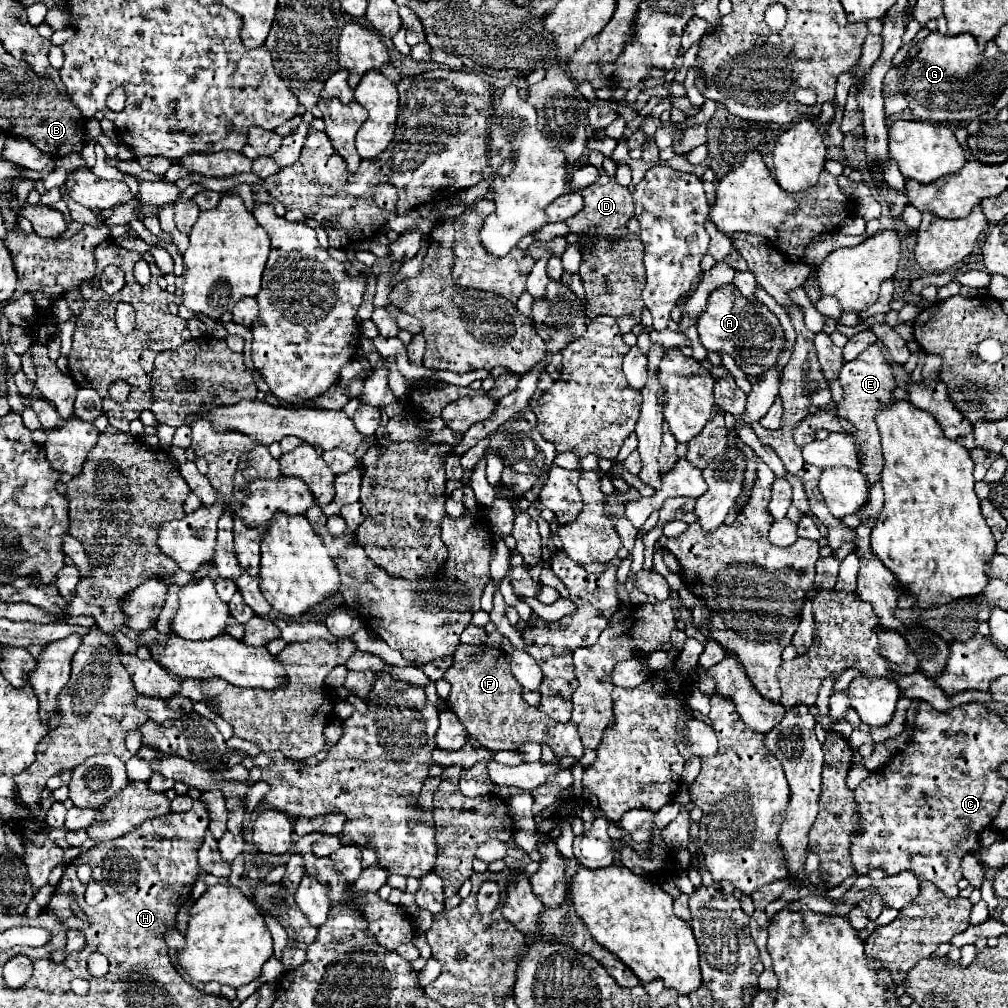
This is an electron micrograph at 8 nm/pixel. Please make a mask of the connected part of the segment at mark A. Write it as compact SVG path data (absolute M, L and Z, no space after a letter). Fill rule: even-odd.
M722 285L716 291L712 291L712 295L708 297L704 313L700 313L700 317L698 317L696 327L700 333L700 341L708 351L718 351L718 353L726 351L726 353L734 355L736 363L748 375L760 375L760 373L764 373L764 369L772 367L772 361L776 359L776 353L780 351L780 337L784 335L784 329L780 327L780 321L776 319L776 315L770 311L764 311L764 305L762 305L762 313L754 315L750 301L744 297L738 297L736 285Z

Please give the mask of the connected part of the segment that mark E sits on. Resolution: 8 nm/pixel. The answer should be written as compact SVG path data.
M878 343L868 345L854 361L846 361L840 369L840 383L844 387L844 399L836 407L836 415L848 419L856 427L856 447L860 461L864 465L862 473L868 477L868 483L872 485L882 469L882 453L880 453L880 433L876 427L876 411L880 405L888 403L892 399L892 389L894 389L894 375L892 375L892 365L884 357L884 351Z

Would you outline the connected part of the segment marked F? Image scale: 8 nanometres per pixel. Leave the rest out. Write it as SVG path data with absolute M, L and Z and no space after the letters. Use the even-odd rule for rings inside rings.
M460 643L454 653L454 661L444 673L444 679L452 685L448 695L448 709L452 709L460 721L466 723L468 731L490 749L510 749L518 751L522 743L536 741L540 745L550 745L556 757L582 757L584 745L578 737L578 729L572 721L558 723L544 715L540 709L528 705L522 699L522 685L510 671L506 653L488 645ZM462 703L466 709L462 709Z

